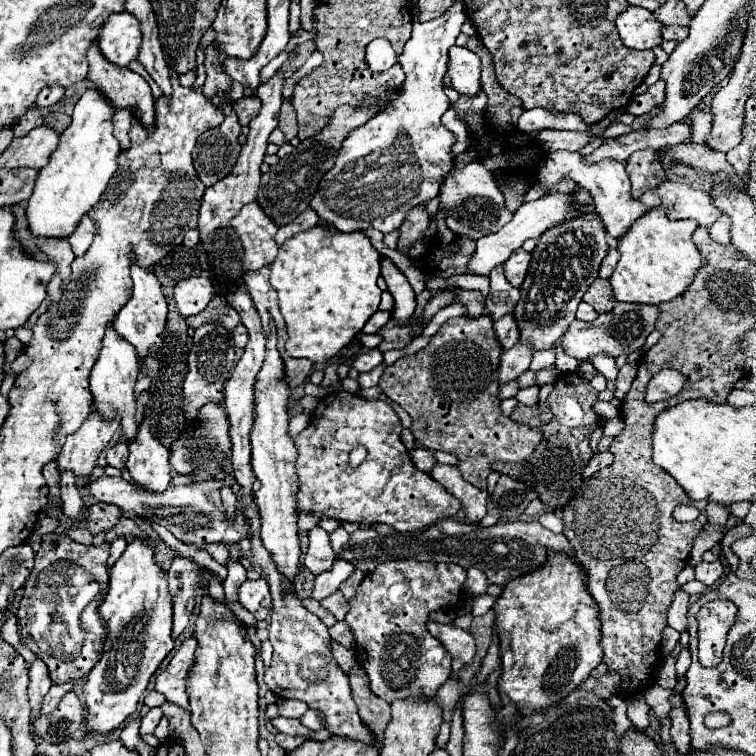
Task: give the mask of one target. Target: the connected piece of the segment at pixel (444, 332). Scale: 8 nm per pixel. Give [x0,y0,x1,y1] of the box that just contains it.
[379,316,541,488]

